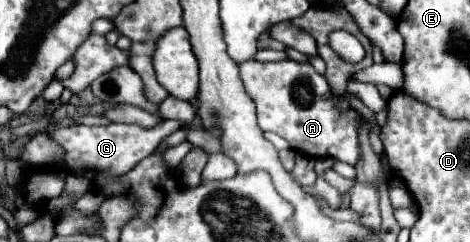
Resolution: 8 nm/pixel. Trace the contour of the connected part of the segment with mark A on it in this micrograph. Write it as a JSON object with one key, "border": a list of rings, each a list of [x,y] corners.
{"border":[[[292,59],[276,63],[246,61],[240,65],[240,77],[248,95],[256,103],[258,125],[264,131],[274,131],[284,137],[294,151],[310,157],[334,157],[348,165],[356,165],[362,157],[360,127],[364,119],[360,113],[342,113],[328,81],[314,71],[310,63],[296,63]]]}

